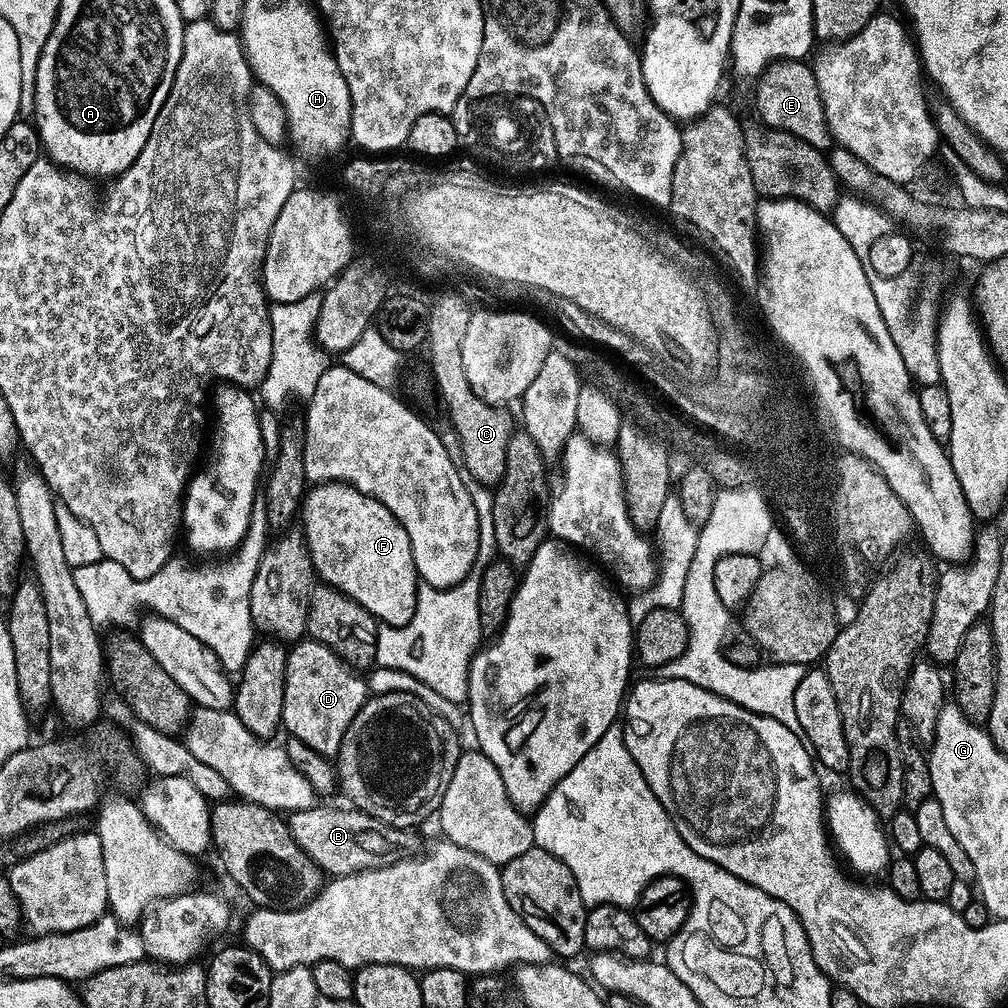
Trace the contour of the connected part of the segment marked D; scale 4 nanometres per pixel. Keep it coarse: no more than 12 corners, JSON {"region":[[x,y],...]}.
{"region":[[308,638],[288,653],[283,727],[329,758],[369,681]]}

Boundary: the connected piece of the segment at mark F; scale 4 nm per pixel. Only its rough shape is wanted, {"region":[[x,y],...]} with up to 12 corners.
{"region":[[318,484],[302,531],[317,577],[404,628],[422,581],[373,496]]}

